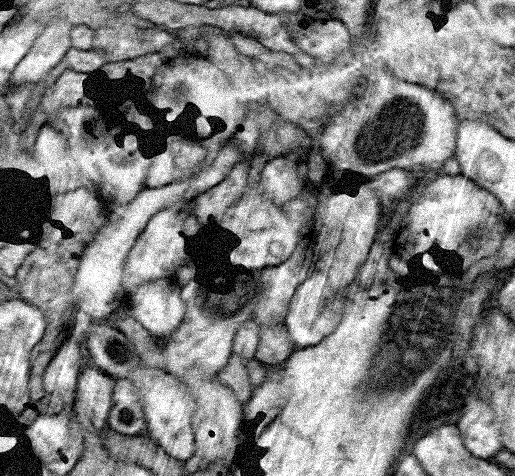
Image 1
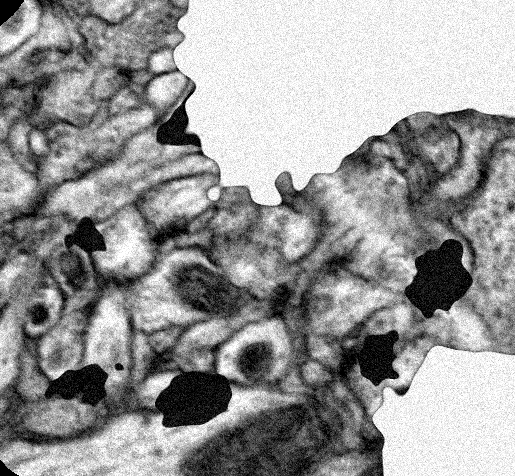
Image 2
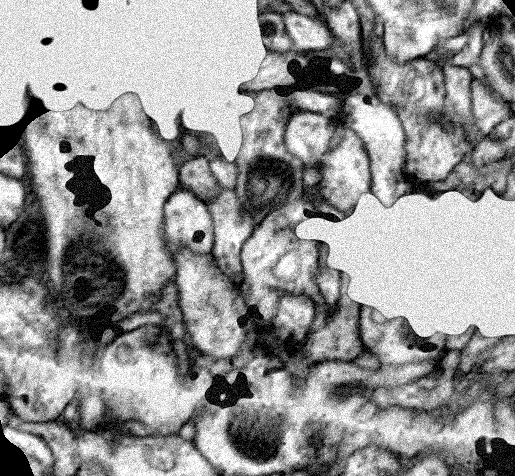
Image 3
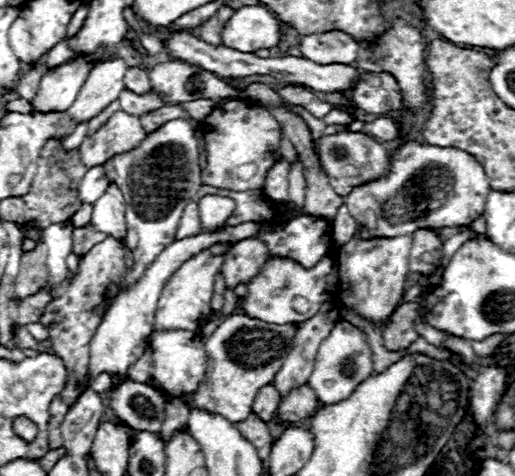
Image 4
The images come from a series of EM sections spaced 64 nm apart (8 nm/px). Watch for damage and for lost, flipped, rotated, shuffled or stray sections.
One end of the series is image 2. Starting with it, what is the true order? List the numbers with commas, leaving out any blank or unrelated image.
2, 4, 1, 3

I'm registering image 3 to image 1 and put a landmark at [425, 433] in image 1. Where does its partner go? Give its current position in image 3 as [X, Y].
[23, 204]

